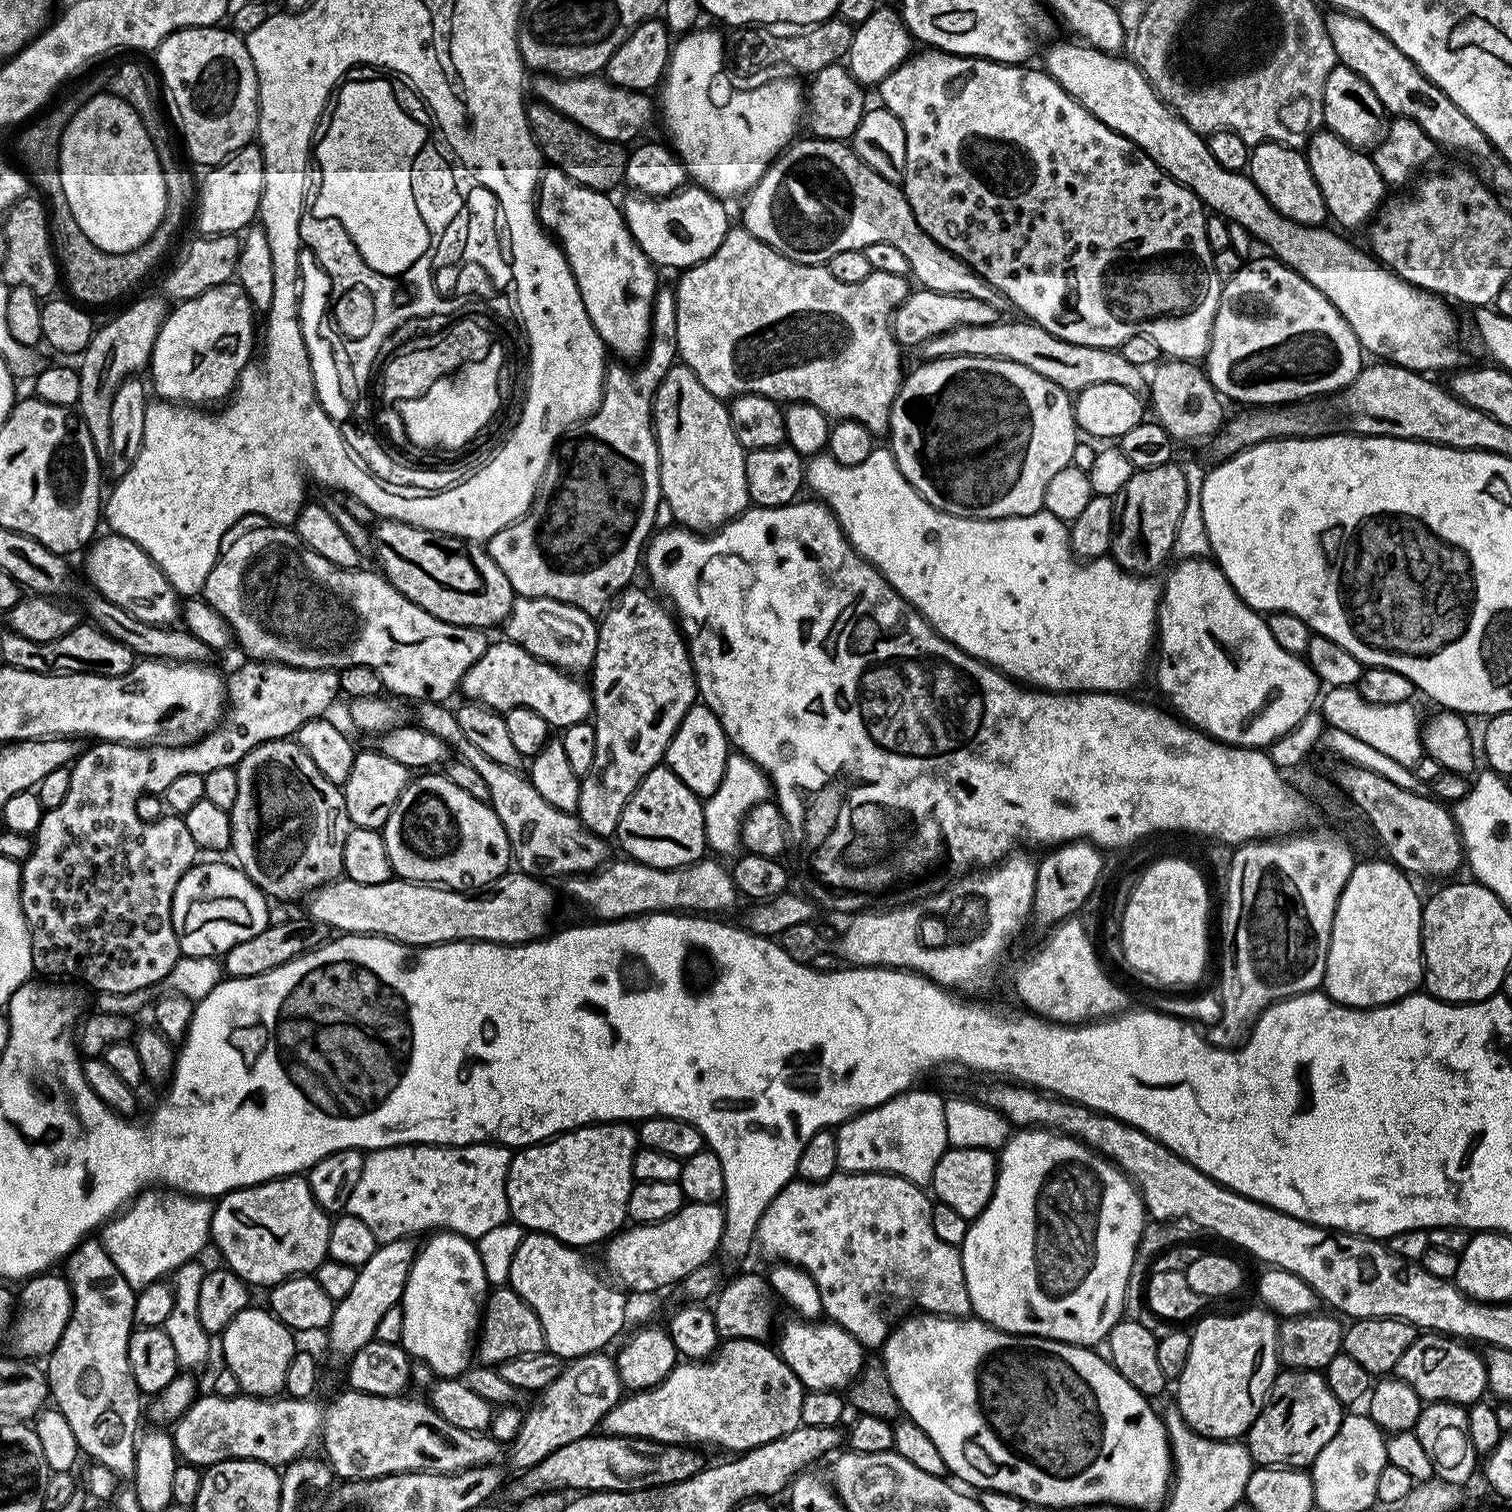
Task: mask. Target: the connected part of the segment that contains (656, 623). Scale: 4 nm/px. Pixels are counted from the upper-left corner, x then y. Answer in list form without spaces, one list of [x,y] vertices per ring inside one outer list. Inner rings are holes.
[[[629,586],[615,597],[614,603],[603,613],[598,624],[598,650],[590,669],[596,753],[590,770],[581,779],[576,812],[589,832],[605,838],[615,837],[622,810],[627,806],[629,798],[642,778],[650,774],[650,770],[661,767],[668,755],[672,736],[678,730],[682,718],[698,700],[696,675],[681,625],[677,617],[665,608],[659,608],[636,586]]]

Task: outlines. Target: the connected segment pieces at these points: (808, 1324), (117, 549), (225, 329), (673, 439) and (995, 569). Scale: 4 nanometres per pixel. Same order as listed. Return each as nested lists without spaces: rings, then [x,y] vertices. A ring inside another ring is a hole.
[[[792,1318],[783,1326],[776,1348],[807,1391],[847,1389],[860,1375],[866,1361],[864,1346],[845,1328],[826,1320],[815,1322]]]
[[[97,535],[86,548],[88,557],[84,560],[84,568],[88,571],[89,582],[96,587],[95,591],[142,622],[171,625],[175,621],[172,619],[181,615],[182,600],[177,596],[174,586],[170,586],[166,574],[162,574],[146,550],[130,542],[130,538],[107,535]]]
[[[238,282],[214,286],[198,298],[179,301],[164,320],[152,351],[150,373],[155,395],[185,406],[216,406],[227,401],[240,372],[253,359],[256,319],[258,313]]]
[[[673,364],[666,378],[662,378],[656,395],[652,397],[652,427],[656,430],[660,455],[660,495],[679,527],[708,534],[743,514],[750,504],[744,461],[746,449],[738,442],[734,426],[730,426],[728,404],[721,397],[710,394],[687,364]]]
[[[883,446],[873,448],[870,458],[866,458],[866,462],[858,462],[858,466],[842,466],[827,454],[811,457],[806,464],[806,484],[809,489],[812,487],[817,492],[815,495],[834,513],[844,536],[852,544],[852,549],[863,560],[875,566],[886,578],[886,582],[890,582],[892,589],[902,598],[906,598],[906,602],[916,608],[939,636],[946,638],[975,660],[983,660],[991,668],[996,668],[1021,685],[1046,692],[1116,692],[1128,690],[1124,688],[1132,688],[1139,682],[1140,664],[1147,662],[1148,655],[1150,660],[1154,652],[1154,641],[1158,636],[1161,585],[1155,584],[1152,576],[1133,576],[1130,572],[1123,572],[1116,561],[1108,556],[1081,562],[1068,544],[1069,525],[1054,518],[1054,514],[1041,510],[1029,516],[1011,516],[1005,520],[975,520],[946,514],[926,502],[926,498],[922,498],[918,490],[910,486],[910,482],[896,465],[891,451]]]

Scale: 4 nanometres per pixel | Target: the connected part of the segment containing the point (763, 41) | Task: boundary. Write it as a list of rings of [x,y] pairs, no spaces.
[[[833,18],[820,24],[796,30],[793,36],[775,36],[768,26],[740,26],[730,36],[730,68],[732,64],[732,88],[743,90],[757,88],[781,78],[811,78],[826,66],[841,63],[851,49],[853,25]]]

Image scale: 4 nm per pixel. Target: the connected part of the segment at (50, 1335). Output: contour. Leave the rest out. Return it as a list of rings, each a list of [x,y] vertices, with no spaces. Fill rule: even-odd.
[[[41,1274],[33,1276],[18,1292],[18,1303],[14,1308],[14,1319],[10,1325],[12,1332],[12,1348],[17,1357],[47,1357],[54,1350],[58,1338],[62,1338],[62,1330],[66,1330],[66,1322],[72,1313],[72,1287],[63,1275]]]

